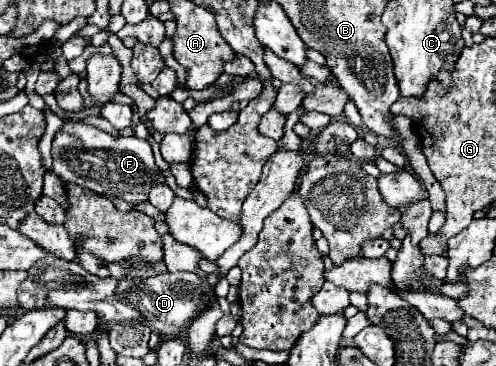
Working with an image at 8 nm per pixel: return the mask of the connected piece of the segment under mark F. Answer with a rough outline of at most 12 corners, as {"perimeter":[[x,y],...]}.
{"perimeter":[[64,121],[52,141],[62,183],[150,193],[150,143]]}

